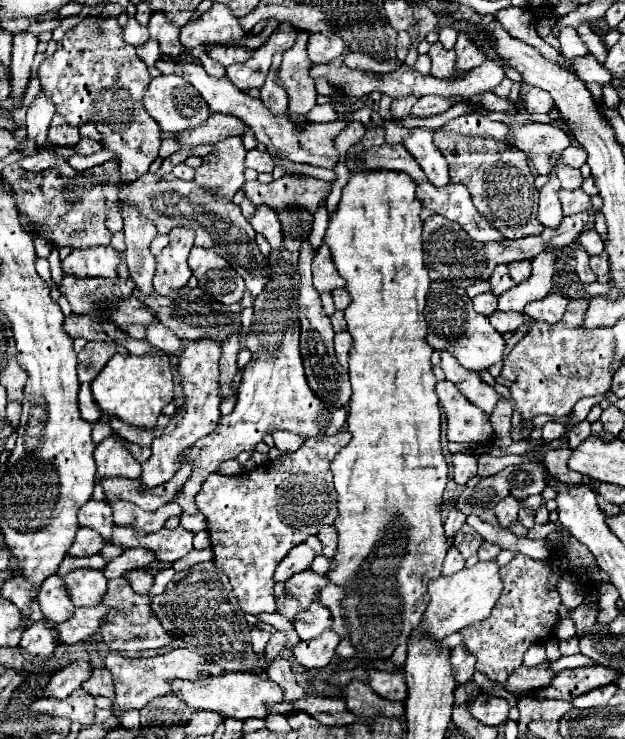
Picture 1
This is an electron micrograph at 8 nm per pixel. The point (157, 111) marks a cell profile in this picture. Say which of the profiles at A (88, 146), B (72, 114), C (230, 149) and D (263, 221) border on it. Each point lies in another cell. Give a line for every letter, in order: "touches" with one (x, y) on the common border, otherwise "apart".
A: apart
B: touches (146, 111)
C: apart
D: apart

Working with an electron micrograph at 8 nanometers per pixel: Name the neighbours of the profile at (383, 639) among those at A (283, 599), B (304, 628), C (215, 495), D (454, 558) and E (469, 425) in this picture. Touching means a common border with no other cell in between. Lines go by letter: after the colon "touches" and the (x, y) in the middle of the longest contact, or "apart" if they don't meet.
A: touches (323, 588)
B: touches (326, 610)
C: touches (332, 474)
D: touches (443, 560)
E: touches (437, 397)

